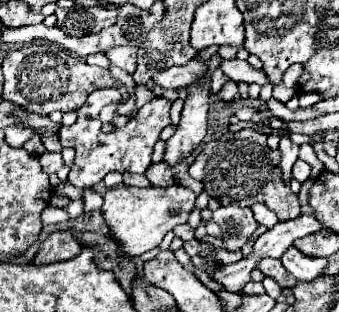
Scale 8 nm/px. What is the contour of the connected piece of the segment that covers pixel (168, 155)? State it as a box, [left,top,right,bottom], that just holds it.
[164,79,210,167]

